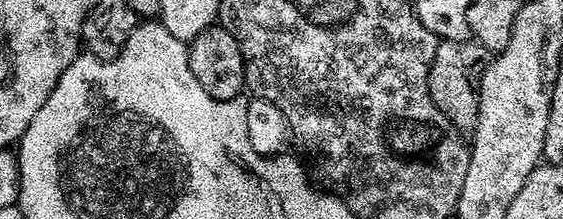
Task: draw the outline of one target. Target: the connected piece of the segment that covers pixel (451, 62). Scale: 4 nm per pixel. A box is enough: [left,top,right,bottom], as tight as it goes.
[428,40,490,132]

